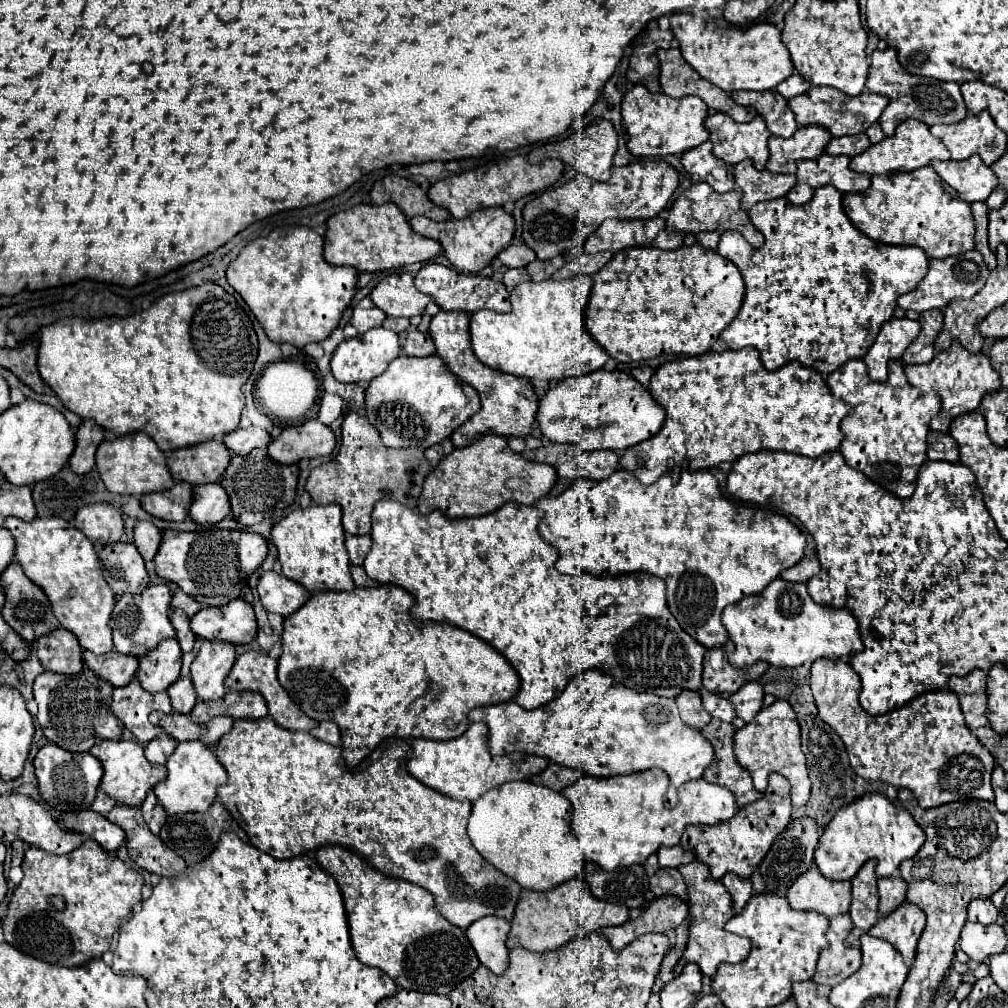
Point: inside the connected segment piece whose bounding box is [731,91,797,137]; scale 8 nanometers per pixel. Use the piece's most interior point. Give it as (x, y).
(780, 120)

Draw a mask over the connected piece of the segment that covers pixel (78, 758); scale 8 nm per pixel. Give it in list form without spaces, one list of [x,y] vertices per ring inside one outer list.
[[[47,743],[35,755],[33,765],[35,765],[35,775],[37,775],[39,795],[49,807],[53,807],[57,811],[81,811],[81,809],[91,807],[99,781],[103,777],[103,767],[93,755],[69,753],[53,743]]]

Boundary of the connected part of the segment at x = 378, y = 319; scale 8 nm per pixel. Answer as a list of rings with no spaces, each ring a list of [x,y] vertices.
[[[365,297],[365,299],[361,299],[361,301],[357,303],[357,307],[353,309],[351,325],[353,325],[359,333],[365,333],[365,331],[369,331],[369,329],[373,329],[373,327],[381,327],[383,319],[385,319],[385,313],[383,313],[381,309],[377,309],[369,297]]]

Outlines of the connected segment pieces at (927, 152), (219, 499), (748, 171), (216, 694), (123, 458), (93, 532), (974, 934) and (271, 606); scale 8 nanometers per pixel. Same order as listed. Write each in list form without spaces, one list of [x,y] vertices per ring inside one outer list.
[[[909,119],[901,123],[895,131],[895,135],[885,137],[881,143],[871,145],[869,151],[857,155],[851,159],[853,171],[857,173],[867,173],[867,175],[883,175],[883,173],[903,173],[903,171],[913,171],[917,167],[927,165],[931,159],[951,159],[947,147],[941,143],[941,139],[933,137],[929,133],[929,127],[917,119]]]
[[[219,483],[197,485],[193,489],[193,503],[189,507],[191,521],[199,525],[219,523],[229,515],[229,497]]]
[[[749,159],[733,167],[735,185],[743,191],[741,207],[749,211],[759,201],[785,197],[795,187],[795,175],[775,175],[767,169],[757,171]]]
[[[203,641],[191,663],[191,679],[201,701],[217,701],[225,695],[225,677],[235,663],[235,647],[229,643]]]
[[[131,433],[125,437],[117,437],[115,441],[103,441],[97,449],[97,469],[105,487],[111,493],[119,495],[141,497],[145,493],[165,491],[173,487],[171,473],[165,465],[165,455],[145,433]]]
[[[93,503],[93,505],[87,505],[87,507],[83,507],[83,509],[77,511],[77,515],[75,515],[75,527],[99,549],[99,547],[103,547],[107,543],[117,543],[121,539],[121,535],[123,535],[123,517],[109,503]]]
[[[965,923],[958,941],[958,948],[969,955],[969,959],[985,963],[991,955],[1005,951],[1007,935],[999,925]]]
[[[275,571],[261,575],[257,593],[269,613],[279,613],[283,617],[297,611],[309,599],[309,591],[305,587]]]

